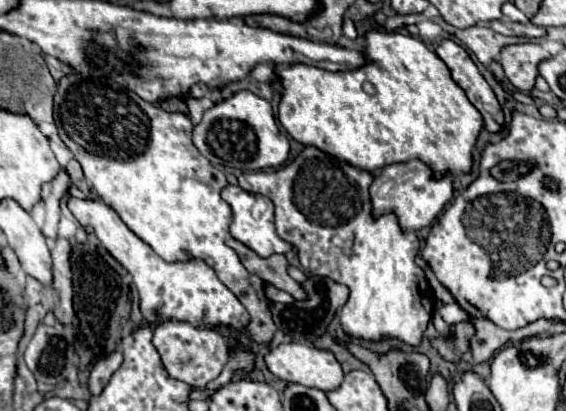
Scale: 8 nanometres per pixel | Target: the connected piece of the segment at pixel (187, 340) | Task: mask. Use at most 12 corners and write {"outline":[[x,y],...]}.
{"outline":[[166,320],[152,344],[172,378],[204,390],[230,346],[216,330]]}

